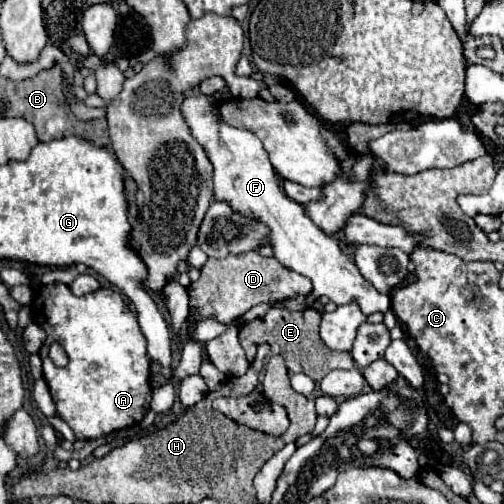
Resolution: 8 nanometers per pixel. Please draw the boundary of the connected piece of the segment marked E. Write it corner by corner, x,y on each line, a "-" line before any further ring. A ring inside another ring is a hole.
270,308
264,318
260,320
254,320
250,324
244,324
238,332
238,340
246,352
246,358
248,362
254,362
256,358
256,348
260,344
268,344
270,346
270,352
266,354
264,362
268,362
272,356
280,354
284,358
284,364
286,368
290,370
290,374
296,374
296,372
302,372
306,374
308,378
312,378
314,382
320,382
326,372
334,370
334,368
354,368
354,360
348,352
334,352
334,350
328,350
320,336
318,336
318,326
320,326
320,312
314,310
314,308
304,308
304,310
298,310
298,312
292,312
292,310
280,310
280,308

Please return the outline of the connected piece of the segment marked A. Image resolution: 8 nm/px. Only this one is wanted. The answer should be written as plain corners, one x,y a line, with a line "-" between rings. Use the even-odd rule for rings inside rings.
66,284
42,286
32,300
32,318
34,322
40,322
40,326
44,326
48,334
40,350
40,358
44,362
44,380
50,388
58,416
68,422
76,440
102,438
110,432
130,428
142,422
142,418
150,410
152,400
152,386
148,382
150,358
146,354
146,338
142,338
138,320
117,290
100,288
84,296
74,296
70,294
70,288
66,288
-
54,342
58,342
70,358
66,368
58,368
48,356
50,344

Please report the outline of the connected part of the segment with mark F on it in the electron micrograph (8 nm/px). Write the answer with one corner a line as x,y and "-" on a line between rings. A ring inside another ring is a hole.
190,96
182,104
182,114
186,124
192,130
192,136
206,148
208,158
214,166
214,196
216,200
226,200
234,210
246,214
248,218
256,218
270,226
270,244
276,260
310,278
314,284
314,296
328,296
336,306
356,302
362,314
370,316
374,312
386,314
390,310
390,294
378,292
366,278
362,278
358,266
346,256
338,240
326,236
314,222
304,214
302,206
290,200
278,182
274,168
270,166
268,154
262,148
262,142
248,130
230,128
214,114
216,100
212,96

